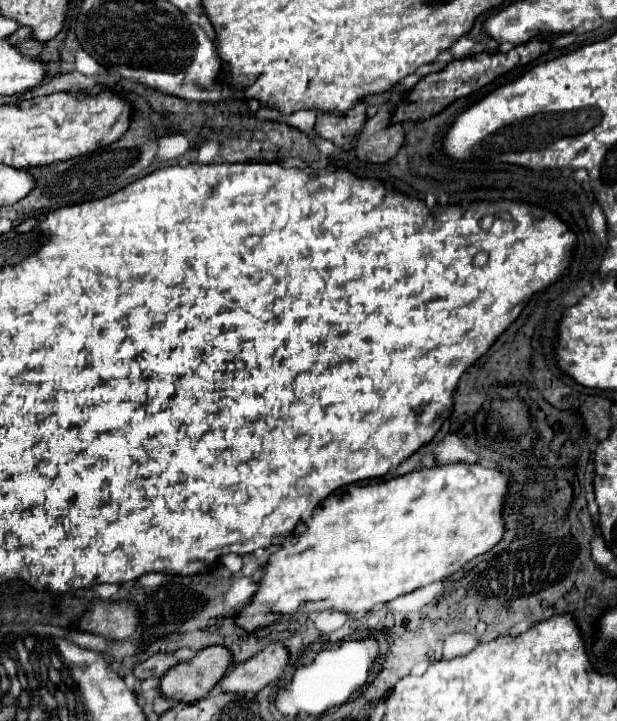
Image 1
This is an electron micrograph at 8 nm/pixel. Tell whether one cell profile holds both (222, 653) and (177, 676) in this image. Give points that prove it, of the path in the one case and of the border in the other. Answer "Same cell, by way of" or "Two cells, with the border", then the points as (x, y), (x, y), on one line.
Same cell, by way of (199, 664)

